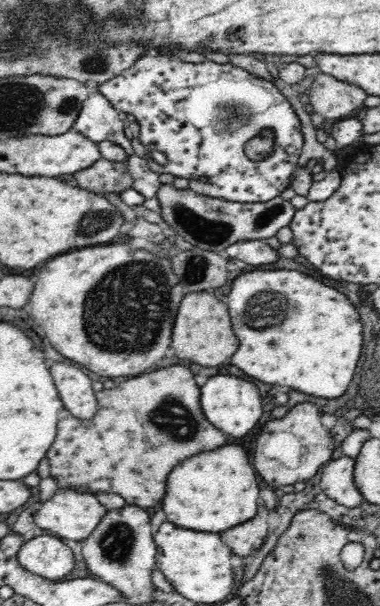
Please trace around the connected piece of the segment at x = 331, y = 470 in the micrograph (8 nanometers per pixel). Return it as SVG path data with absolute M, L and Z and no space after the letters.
M342 455L322 467L321 487L332 500L356 508L364 500L353 477L355 458Z

